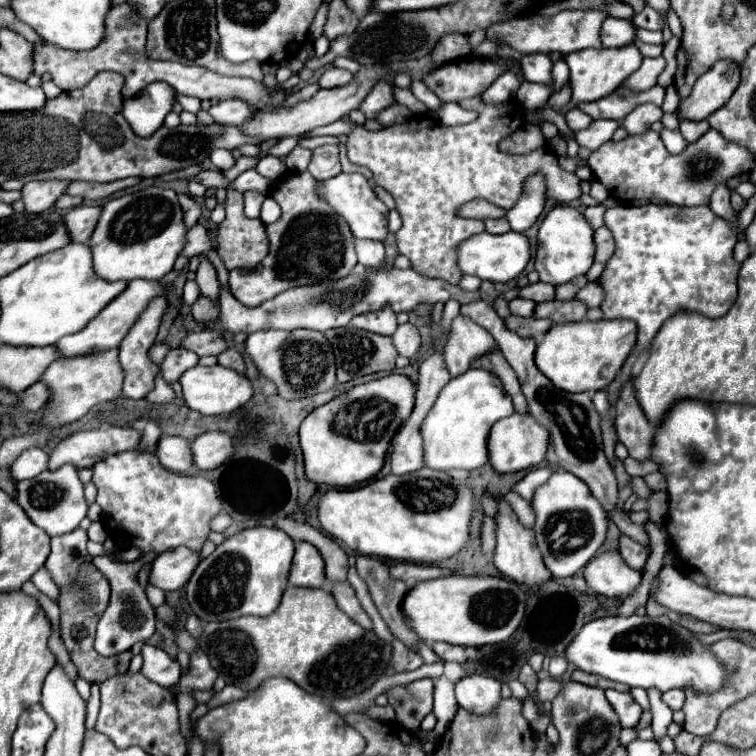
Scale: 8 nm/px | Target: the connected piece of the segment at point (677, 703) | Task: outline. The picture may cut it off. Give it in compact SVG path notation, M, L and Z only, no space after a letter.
M671 690L671 692L665 692L663 694L663 700L671 706L671 710L681 710L683 708L683 702L685 702L685 692L683 690Z

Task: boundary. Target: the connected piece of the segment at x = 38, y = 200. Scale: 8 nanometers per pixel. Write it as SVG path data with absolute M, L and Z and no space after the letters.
M45 180L45 182L27 182L21 188L21 200L25 204L25 212L29 214L41 214L49 210L57 198L63 194L69 182L59 180Z

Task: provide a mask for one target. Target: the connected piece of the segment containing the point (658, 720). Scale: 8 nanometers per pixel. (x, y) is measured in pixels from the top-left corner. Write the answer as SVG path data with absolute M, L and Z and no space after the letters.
M647 690L649 702L651 702L651 712L653 712L653 732L655 732L655 740L659 736L663 736L667 732L667 726L671 724L671 710L667 708L667 704L663 704L661 700L661 692L659 690Z

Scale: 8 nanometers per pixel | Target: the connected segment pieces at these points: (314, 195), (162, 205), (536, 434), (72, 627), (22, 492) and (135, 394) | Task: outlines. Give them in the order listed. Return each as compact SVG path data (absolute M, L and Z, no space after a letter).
M287 172L271 192L271 198L281 206L281 218L267 226L269 254L255 270L235 268L229 272L231 294L245 306L259 306L263 300L275 298L279 292L339 280L351 274L357 264L355 238L345 220L319 196L319 180L305 172Z
M151 186L135 194L109 200L103 206L101 220L91 236L95 272L109 282L133 278L161 280L173 270L179 252L187 244L187 230L183 210L173 190Z
M511 414L499 420L489 436L489 462L499 474L535 468L545 460L549 448L549 432L531 414Z
M85 562L83 568L79 568L79 572L75 576L75 584L71 584L71 588L67 588L67 592L61 592L61 598L57 602L61 608L61 622L59 622L61 638L65 642L71 662L77 666L79 676L89 682L103 682L115 674L121 674L129 668L129 662L131 662L131 650L121 652L119 656L105 658L105 656L99 656L93 648L95 628L97 628L101 614L105 612L105 608L109 604L109 594L111 594L111 590L109 590L107 578L91 562Z
M65 464L63 468L55 472L41 472L33 480L23 480L17 484L17 502L25 510L25 514L31 518L31 522L39 528L43 528L49 536L59 536L75 530L79 522L87 514L87 502L83 496L83 484L77 476L77 468L71 464Z
M155 298L151 304L151 308L147 308L139 320L135 322L135 326L131 328L129 336L123 338L121 346L119 346L119 362L121 362L121 368L123 368L123 394L125 398L133 398L133 400L139 400L139 398L145 398L145 394L149 394L153 390L153 382L155 382L155 376L159 372L159 366L153 364L149 360L149 354L147 350L151 348L151 344L155 342L155 336L159 332L159 324L161 324L161 318L165 314L165 308L167 308L167 298Z

